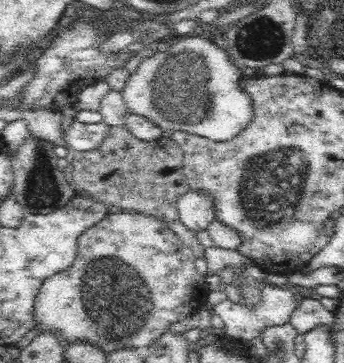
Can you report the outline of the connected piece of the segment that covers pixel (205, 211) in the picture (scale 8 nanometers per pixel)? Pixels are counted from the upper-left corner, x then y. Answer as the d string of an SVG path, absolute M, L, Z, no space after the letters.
M190 189L179 198L176 208L181 223L192 231L206 230L216 219L214 200L206 192Z

